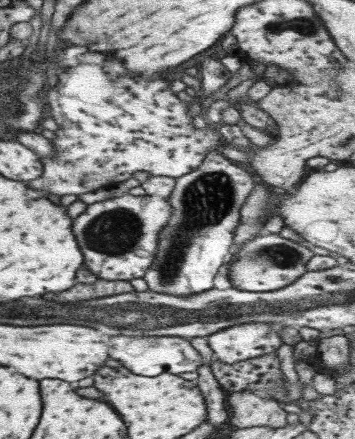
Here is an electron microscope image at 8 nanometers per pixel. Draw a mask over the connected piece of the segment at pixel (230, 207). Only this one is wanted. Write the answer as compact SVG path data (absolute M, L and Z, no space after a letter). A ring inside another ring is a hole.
M219 151L207 153L198 168L175 178L175 185L166 200L171 206L170 217L157 236L157 247L152 264L145 270L143 279L147 289L162 294L186 296L208 290L214 285L214 274L233 248L233 230L240 219L238 208L243 205L254 186L252 175L244 166L226 159Z

